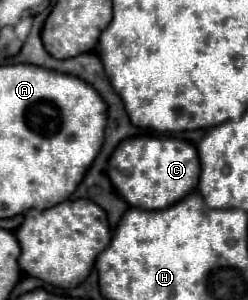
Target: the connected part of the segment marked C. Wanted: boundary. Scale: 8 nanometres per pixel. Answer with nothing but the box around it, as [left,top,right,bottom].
[108,137,200,209]

